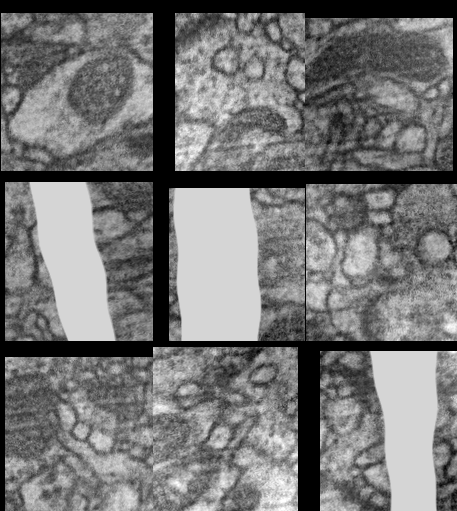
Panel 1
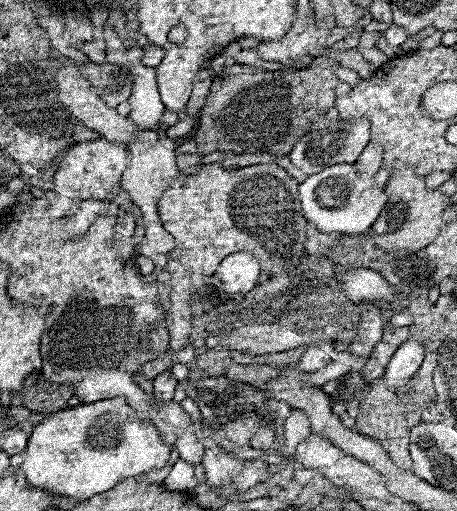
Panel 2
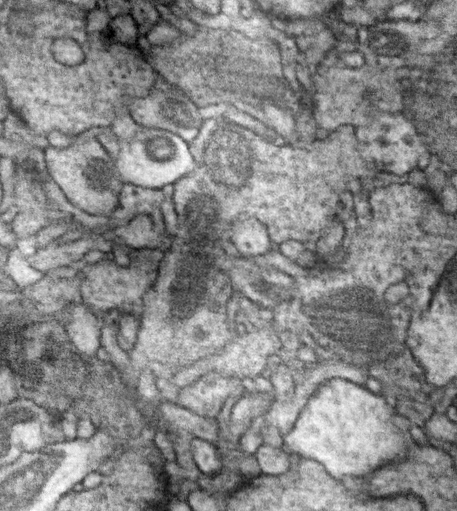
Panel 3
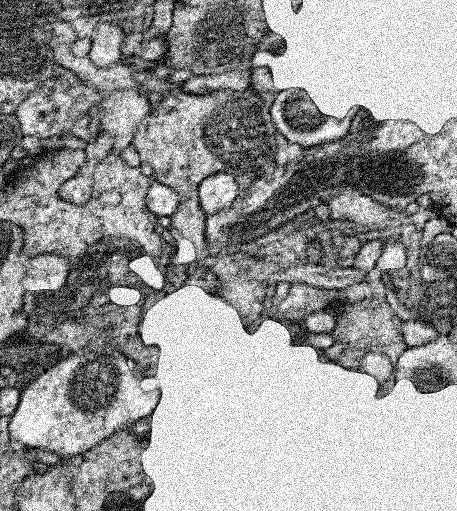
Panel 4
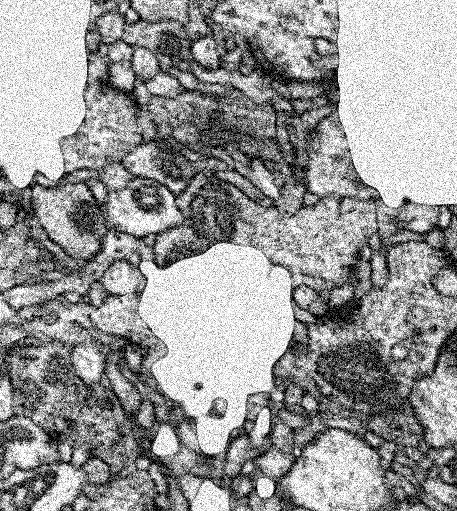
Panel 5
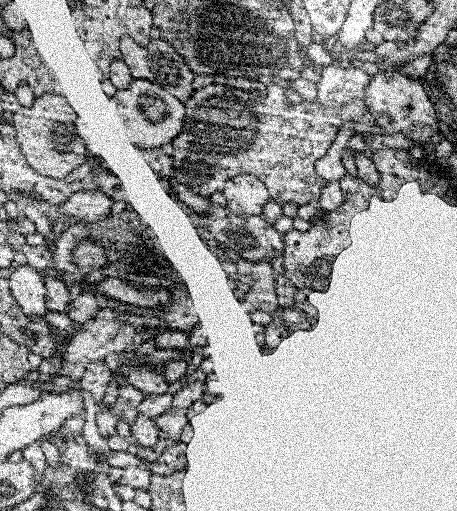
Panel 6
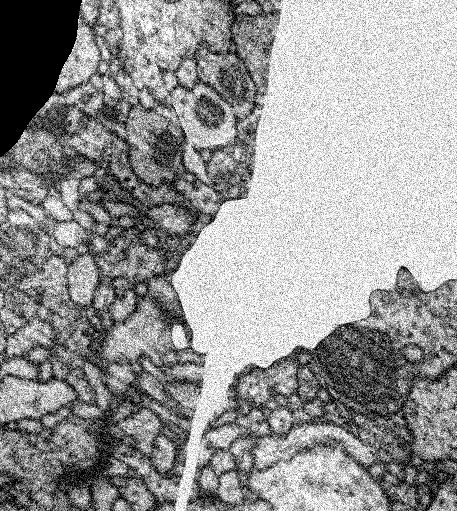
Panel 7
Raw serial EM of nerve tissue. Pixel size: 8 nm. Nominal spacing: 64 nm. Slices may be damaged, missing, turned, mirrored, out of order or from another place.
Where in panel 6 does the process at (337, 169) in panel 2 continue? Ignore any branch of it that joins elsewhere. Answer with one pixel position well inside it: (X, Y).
(139, 118)

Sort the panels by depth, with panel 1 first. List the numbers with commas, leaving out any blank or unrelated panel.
1, 4, 2, 6, 7, 3, 5

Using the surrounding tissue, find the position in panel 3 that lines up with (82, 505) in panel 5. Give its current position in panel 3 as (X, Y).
(92, 481)

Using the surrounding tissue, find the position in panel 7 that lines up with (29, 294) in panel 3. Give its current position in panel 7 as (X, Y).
(51, 230)

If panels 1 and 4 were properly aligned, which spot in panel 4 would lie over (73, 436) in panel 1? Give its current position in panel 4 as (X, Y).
(72, 54)

